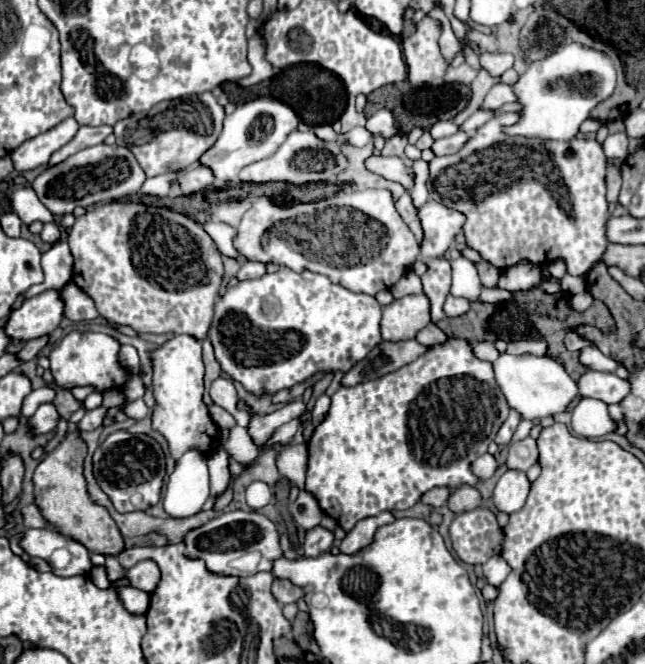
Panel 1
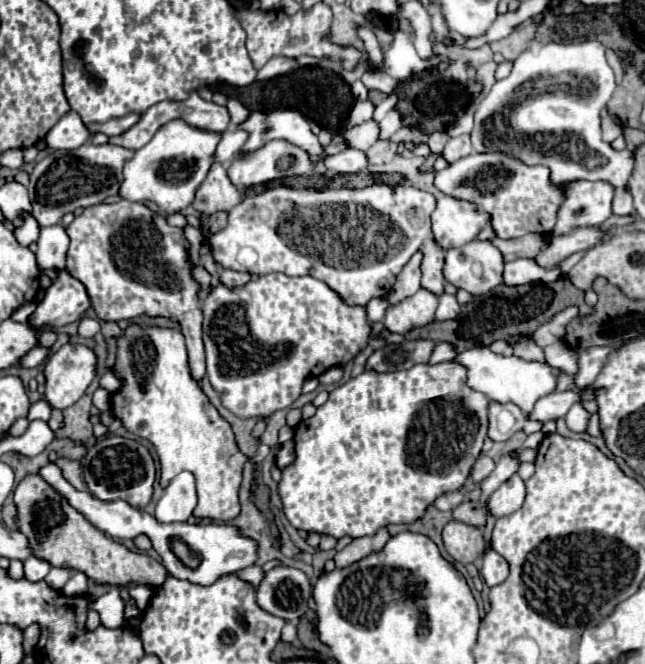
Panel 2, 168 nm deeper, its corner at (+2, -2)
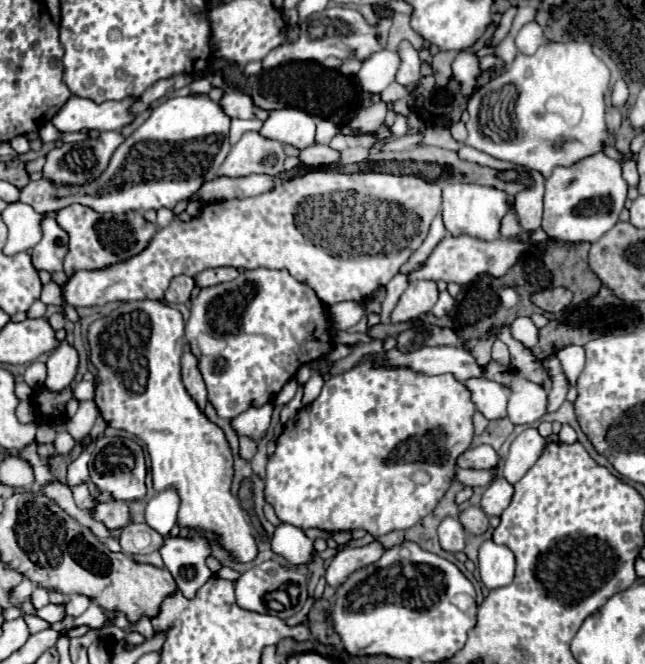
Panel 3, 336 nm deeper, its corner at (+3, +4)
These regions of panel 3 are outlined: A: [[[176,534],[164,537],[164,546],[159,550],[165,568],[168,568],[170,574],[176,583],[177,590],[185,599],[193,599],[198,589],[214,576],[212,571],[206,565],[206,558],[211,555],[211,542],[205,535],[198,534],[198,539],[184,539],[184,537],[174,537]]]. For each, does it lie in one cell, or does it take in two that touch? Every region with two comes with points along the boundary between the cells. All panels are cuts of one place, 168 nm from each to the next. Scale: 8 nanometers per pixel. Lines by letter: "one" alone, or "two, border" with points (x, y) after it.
A: one

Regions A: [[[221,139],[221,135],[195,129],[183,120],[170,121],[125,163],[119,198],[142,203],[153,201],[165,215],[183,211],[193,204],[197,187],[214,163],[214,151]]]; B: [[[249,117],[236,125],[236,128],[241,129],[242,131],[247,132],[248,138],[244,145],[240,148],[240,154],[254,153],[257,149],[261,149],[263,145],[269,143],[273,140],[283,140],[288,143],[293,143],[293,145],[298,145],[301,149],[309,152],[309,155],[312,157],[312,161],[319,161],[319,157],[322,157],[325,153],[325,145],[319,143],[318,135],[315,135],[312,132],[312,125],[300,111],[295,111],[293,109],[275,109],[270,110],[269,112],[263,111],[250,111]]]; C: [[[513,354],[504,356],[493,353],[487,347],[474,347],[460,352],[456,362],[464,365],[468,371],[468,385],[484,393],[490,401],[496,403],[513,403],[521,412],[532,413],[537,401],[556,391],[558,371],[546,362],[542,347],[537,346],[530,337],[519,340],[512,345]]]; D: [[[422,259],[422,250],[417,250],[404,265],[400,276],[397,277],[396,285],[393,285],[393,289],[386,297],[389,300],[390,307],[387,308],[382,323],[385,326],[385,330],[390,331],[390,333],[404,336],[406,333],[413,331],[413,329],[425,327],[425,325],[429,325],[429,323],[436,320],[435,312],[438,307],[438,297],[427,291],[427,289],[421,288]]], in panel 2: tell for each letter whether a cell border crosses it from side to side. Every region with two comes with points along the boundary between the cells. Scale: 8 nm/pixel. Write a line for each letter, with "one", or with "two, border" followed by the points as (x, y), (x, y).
A: one
B: one
C: two, border (513, 354), (528, 360), (541, 360), (545, 362)
D: two, border (421, 288), (398, 302), (390, 304)

